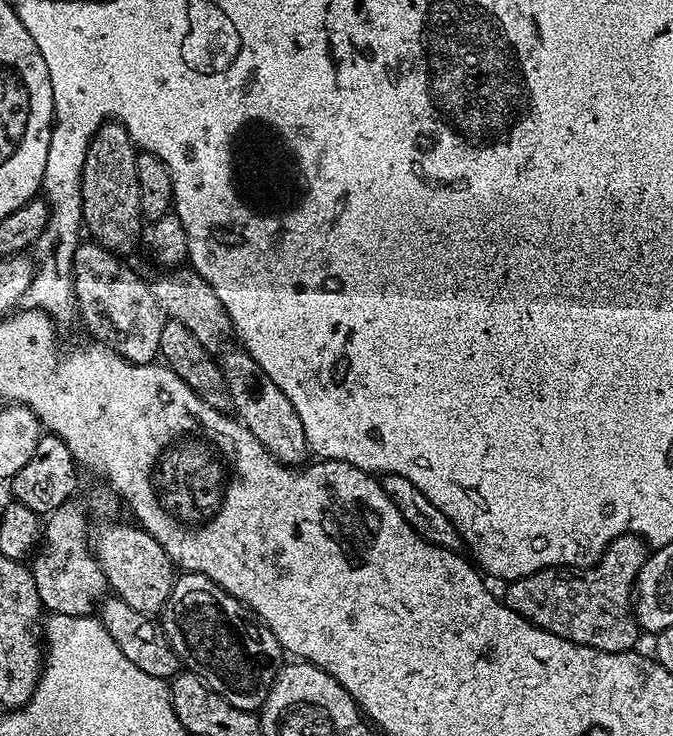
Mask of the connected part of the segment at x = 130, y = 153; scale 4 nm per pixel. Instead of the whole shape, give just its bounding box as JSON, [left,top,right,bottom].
[80,122,140,254]

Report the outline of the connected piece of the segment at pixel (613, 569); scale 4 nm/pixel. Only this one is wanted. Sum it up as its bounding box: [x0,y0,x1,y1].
[502,536,650,652]

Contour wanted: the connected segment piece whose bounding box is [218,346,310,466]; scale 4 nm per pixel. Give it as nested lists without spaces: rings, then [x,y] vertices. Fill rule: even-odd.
[[[235,347],[225,349],[226,352],[223,356],[221,353],[218,362],[228,384],[235,417],[247,426],[250,434],[258,438],[258,442],[262,442],[264,449],[278,463],[289,466],[303,465],[309,459],[307,456],[310,456],[310,449],[306,442],[306,434],[302,430],[302,418],[298,418],[298,412],[294,410],[286,394],[278,389],[273,379],[258,366],[256,360],[241,347]]]

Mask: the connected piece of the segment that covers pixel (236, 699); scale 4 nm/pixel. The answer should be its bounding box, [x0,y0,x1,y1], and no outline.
[158,572,286,712]

